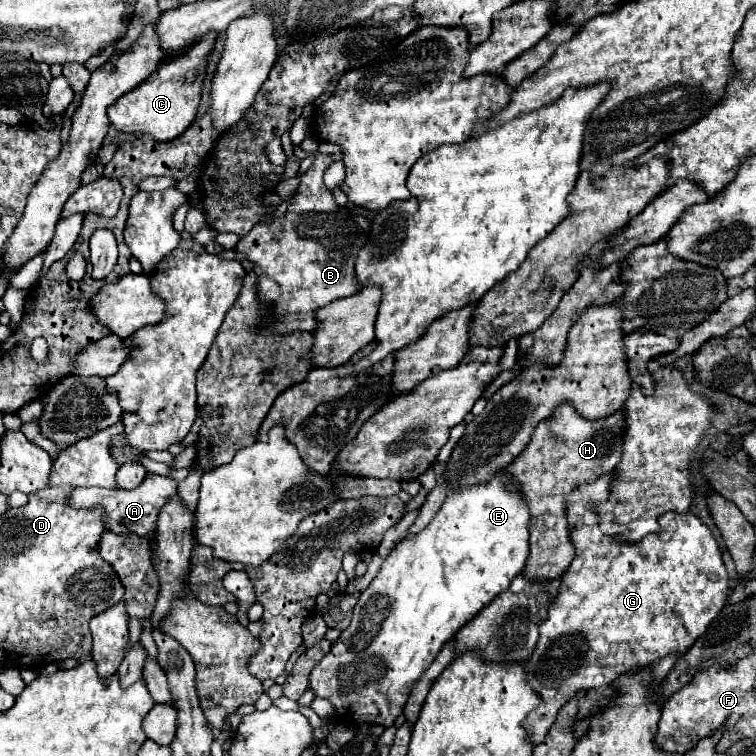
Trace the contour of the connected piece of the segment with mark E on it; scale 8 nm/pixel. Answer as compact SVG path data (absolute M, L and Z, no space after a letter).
M497 470L491 474L489 480L485 482L479 482L475 486L463 486L461 490L453 492L451 496L447 496L447 500L443 502L441 510L433 516L433 520L415 536L407 536L403 538L393 550L391 554L385 558L379 574L371 580L371 584L361 592L359 600L357 600L357 606L353 608L353 618L351 618L351 624L347 630L343 630L341 638L333 644L331 652L313 668L311 672L311 678L309 678L309 686L315 690L315 696L319 698L327 698L339 716L343 718L349 718L353 724L359 724L359 722L371 722L371 724L381 724L381 726L391 726L395 722L395 718L403 712L403 706L409 698L409 692L413 688L413 684L417 682L417 678L429 668L429 664L433 662L433 658L437 656L437 652L441 650L441 646L453 638L459 628L469 622L479 610L483 610L497 594L501 594L501 590L505 590L505 586L509 586L509 582L519 574L523 572L525 564L527 564L527 558L529 558L529 508L527 508L527 502L521 494L521 488L517 486L517 482L513 482L513 476L507 474L505 470Z

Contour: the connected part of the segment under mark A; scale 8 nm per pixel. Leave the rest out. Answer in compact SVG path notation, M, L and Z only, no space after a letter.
M149 474L145 478L145 482L141 482L141 486L137 486L133 490L121 490L121 488L117 488L117 490L109 490L109 488L73 490L69 504L73 504L75 508L89 508L89 506L99 504L105 508L105 514L107 514L107 530L111 530L115 534L139 534L139 536L151 536L153 538L157 514L169 502L169 498L175 492L177 492L177 486L175 486L173 478Z

